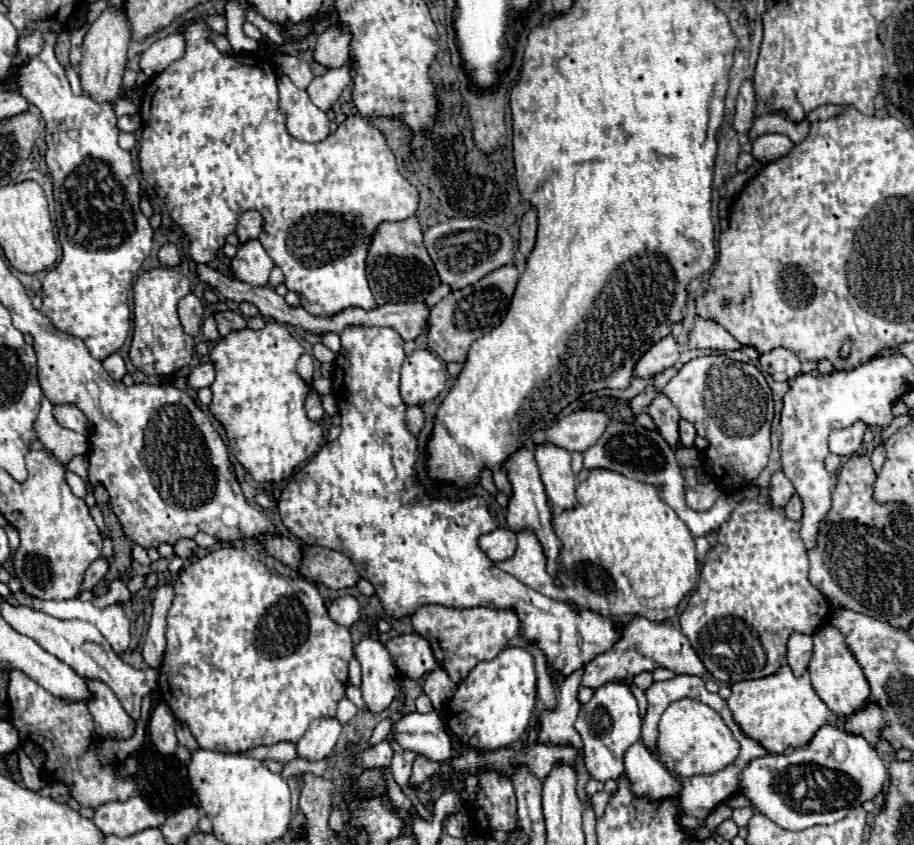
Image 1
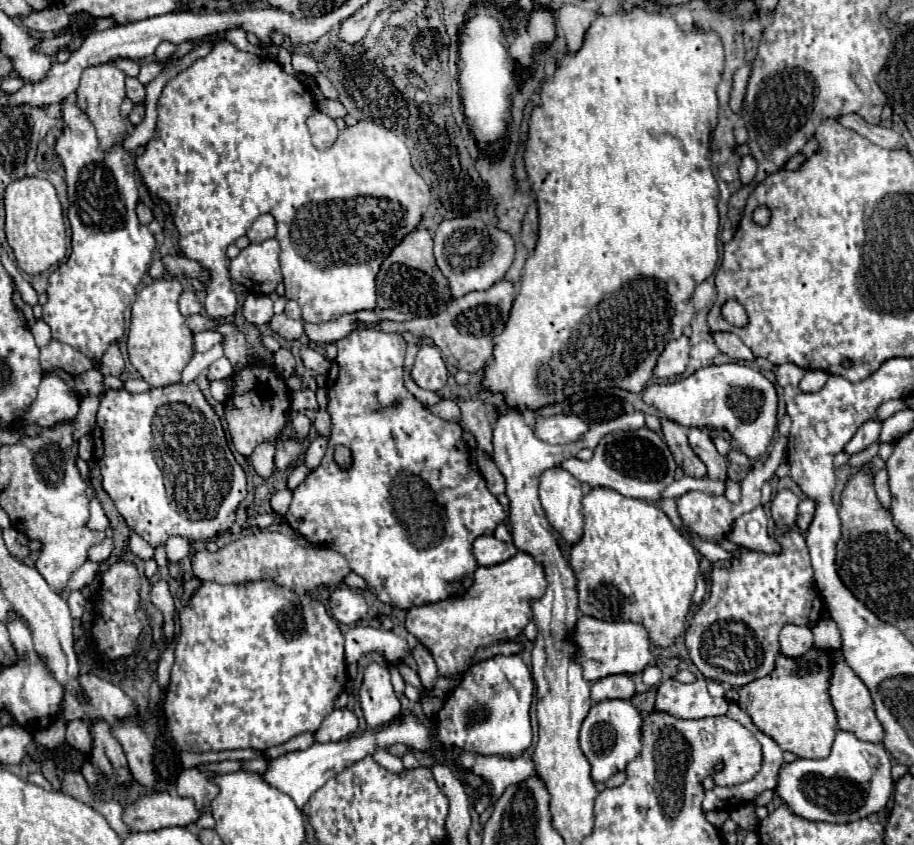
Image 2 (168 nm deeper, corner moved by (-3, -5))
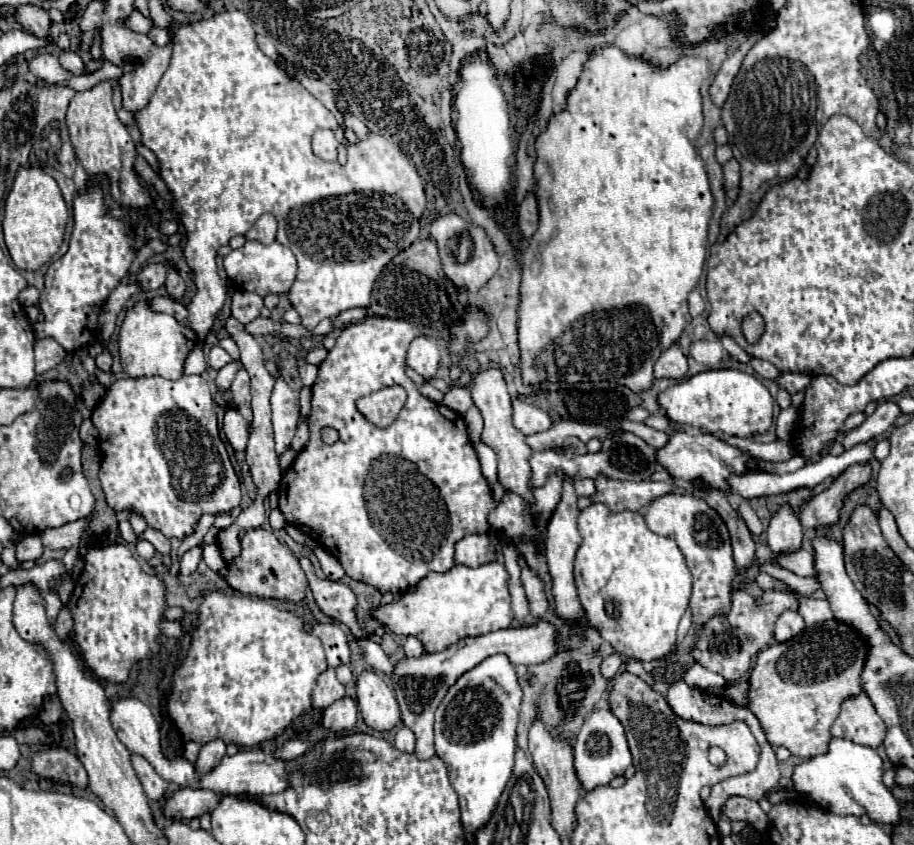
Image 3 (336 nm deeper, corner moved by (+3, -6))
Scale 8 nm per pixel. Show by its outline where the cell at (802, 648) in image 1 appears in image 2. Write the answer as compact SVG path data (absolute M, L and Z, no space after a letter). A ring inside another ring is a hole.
M784 625L780 631L780 651L786 657L800 657L812 647L812 629L806 625Z

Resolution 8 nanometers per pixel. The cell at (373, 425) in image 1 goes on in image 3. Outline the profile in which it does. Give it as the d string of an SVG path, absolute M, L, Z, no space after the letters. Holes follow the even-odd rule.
M368 316L366 322L342 330L336 346L318 366L318 378L312 386L310 442L298 454L292 468L282 474L278 486L280 510L286 522L336 556L352 580L370 584L382 594L406 592L418 586L432 570L446 572L454 568L456 542L466 534L486 534L490 530L488 514L496 506L492 490L480 472L480 462L466 432L464 418L424 398L406 376L406 350L420 334L422 332L406 320L380 316ZM396 384L408 392L408 400L398 418L384 430L366 422L356 410L354 400ZM322 428L334 428L340 434L338 442L332 446L324 444L320 436Z

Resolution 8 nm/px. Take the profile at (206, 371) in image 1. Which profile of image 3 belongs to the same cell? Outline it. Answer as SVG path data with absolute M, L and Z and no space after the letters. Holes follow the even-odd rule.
M214 346L214 348L210 350L210 354L208 354L208 366L210 366L210 368L214 368L214 370L224 368L230 360L232 360L232 358L228 356L228 352L226 352L226 350L222 350L220 346Z

